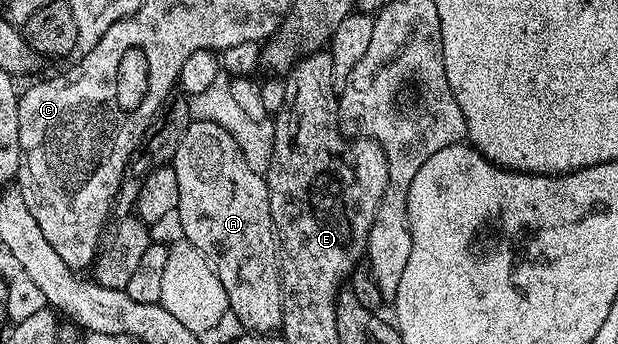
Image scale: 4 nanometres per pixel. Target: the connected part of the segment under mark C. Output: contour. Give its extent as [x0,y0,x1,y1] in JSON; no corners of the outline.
[16,55,139,270]

